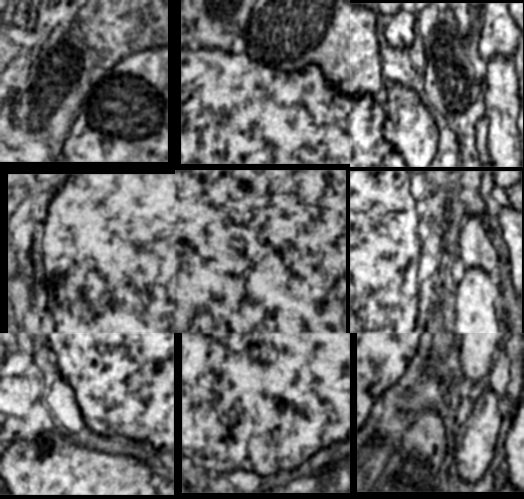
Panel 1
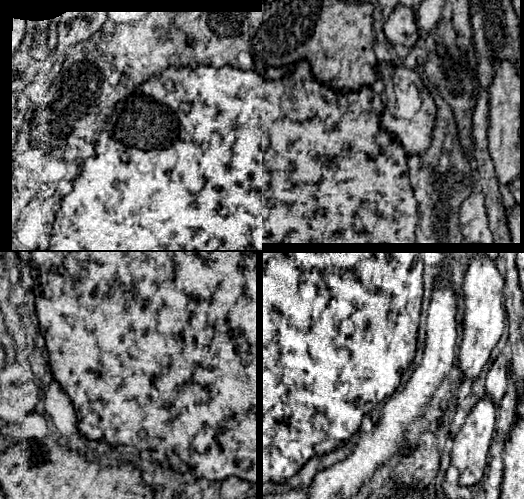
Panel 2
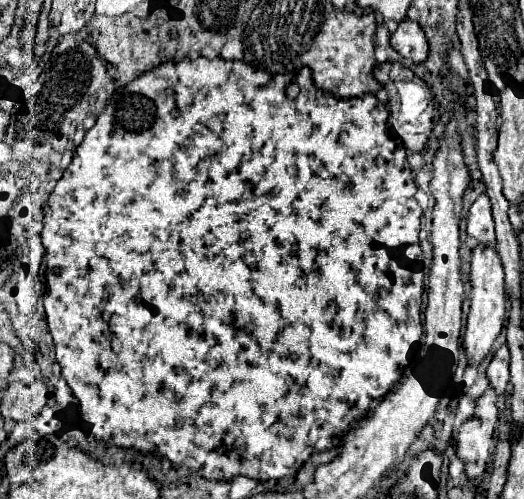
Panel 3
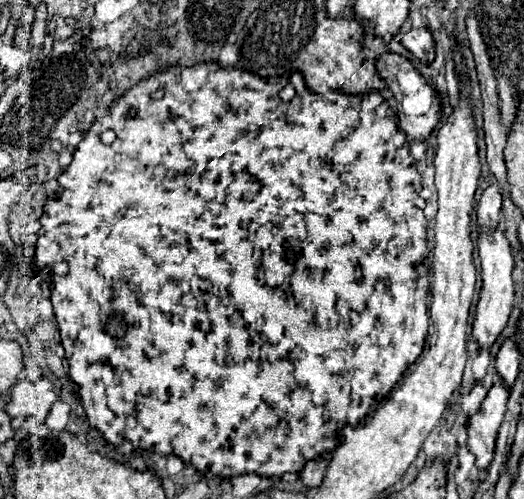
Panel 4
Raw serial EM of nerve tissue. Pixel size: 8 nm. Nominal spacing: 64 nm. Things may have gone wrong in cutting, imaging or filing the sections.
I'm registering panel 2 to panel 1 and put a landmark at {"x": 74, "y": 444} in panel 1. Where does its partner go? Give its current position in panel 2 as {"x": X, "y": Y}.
{"x": 68, "y": 451}

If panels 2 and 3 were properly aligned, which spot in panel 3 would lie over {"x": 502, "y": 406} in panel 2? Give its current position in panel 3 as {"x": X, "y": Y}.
{"x": 502, "y": 403}

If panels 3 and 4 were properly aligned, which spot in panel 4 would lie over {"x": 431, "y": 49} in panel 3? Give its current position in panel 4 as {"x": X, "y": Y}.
{"x": 437, "y": 46}

